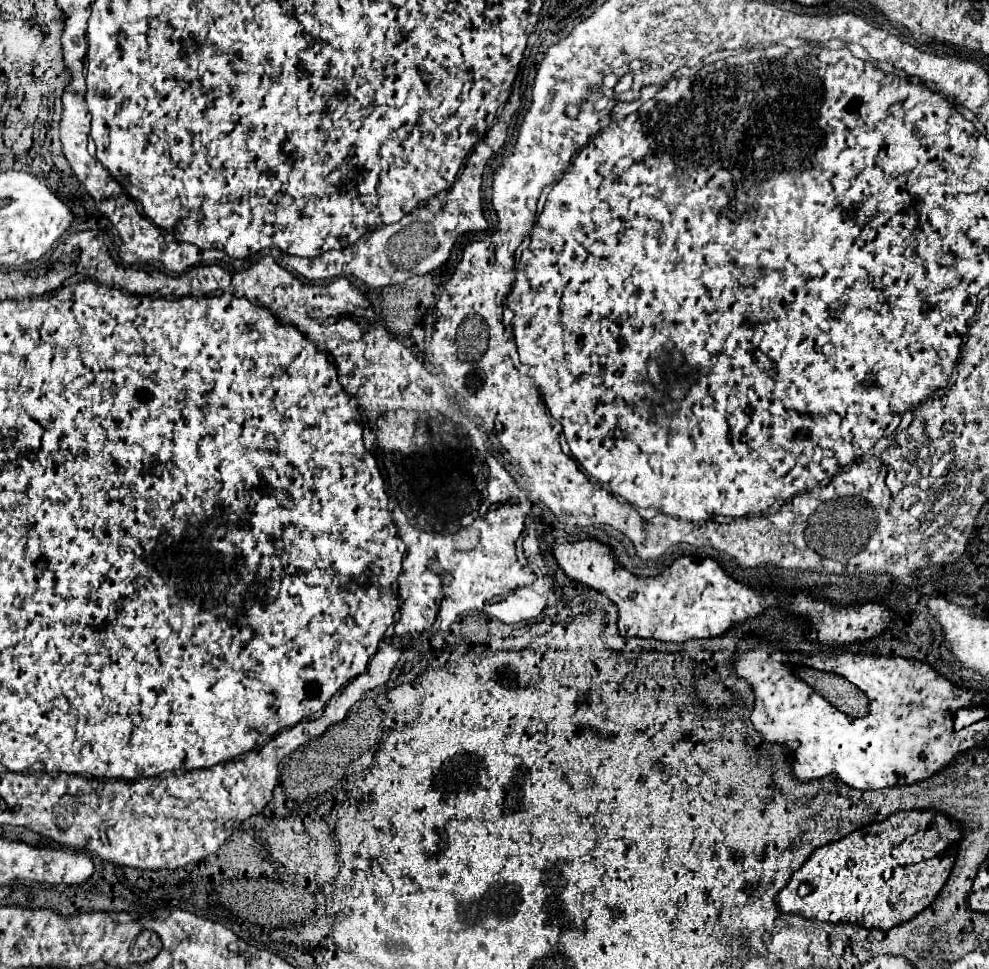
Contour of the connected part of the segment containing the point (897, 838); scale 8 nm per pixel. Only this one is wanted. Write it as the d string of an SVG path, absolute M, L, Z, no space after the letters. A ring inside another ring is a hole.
M899 811L891 819L885 819L883 823L873 823L863 829L857 829L849 833L847 837L833 841L829 845L819 847L809 861L793 873L791 883L779 893L777 905L783 913L797 913L807 919L819 919L829 923L839 921L851 921L859 923L863 927L875 927L875 929L891 929L895 925L901 925L903 921L913 919L923 909L927 909L939 891L943 889L951 867L955 863L955 857L947 855L949 843L953 843L957 837L961 837L961 827L957 821L947 817L939 811ZM801 883L811 883L813 893L801 897L797 893Z

